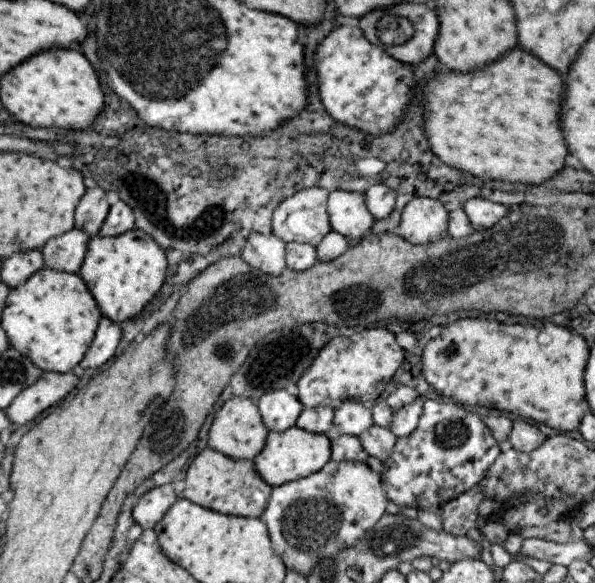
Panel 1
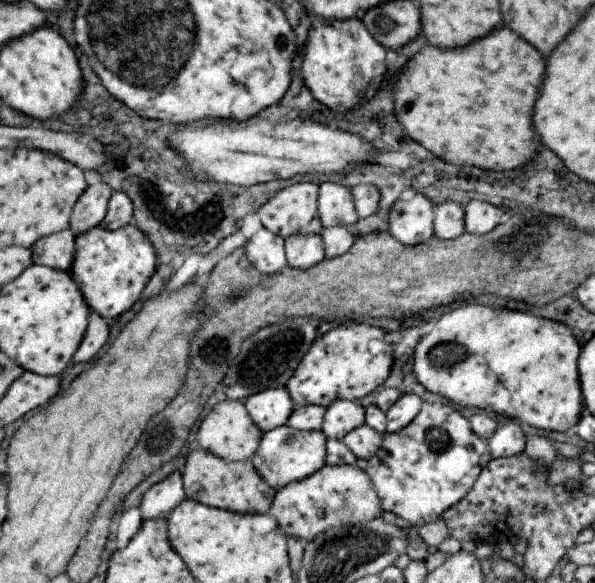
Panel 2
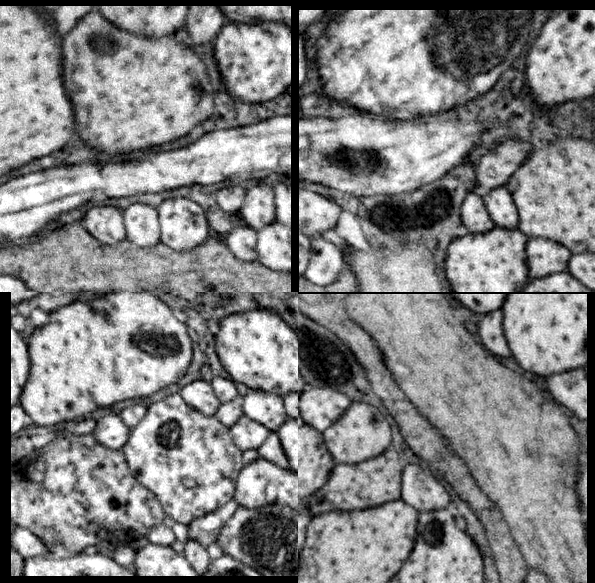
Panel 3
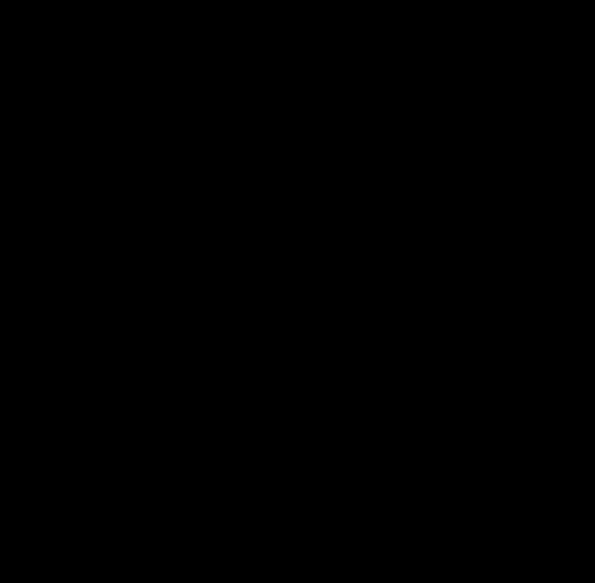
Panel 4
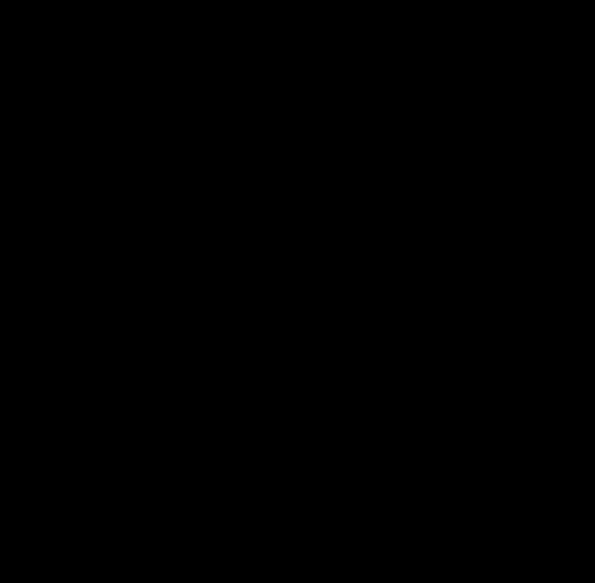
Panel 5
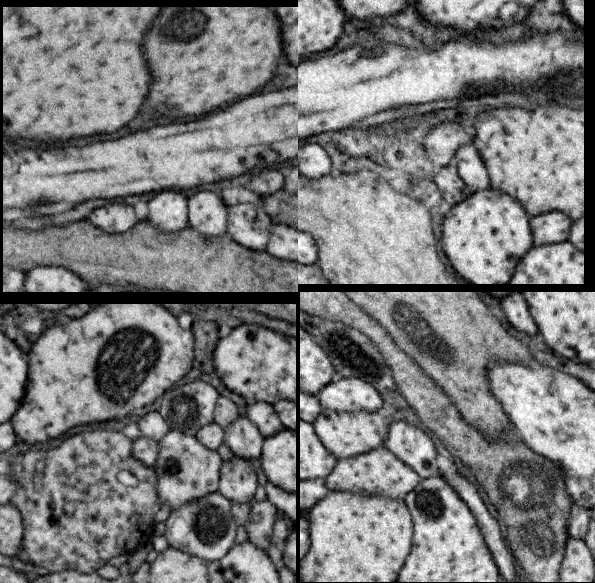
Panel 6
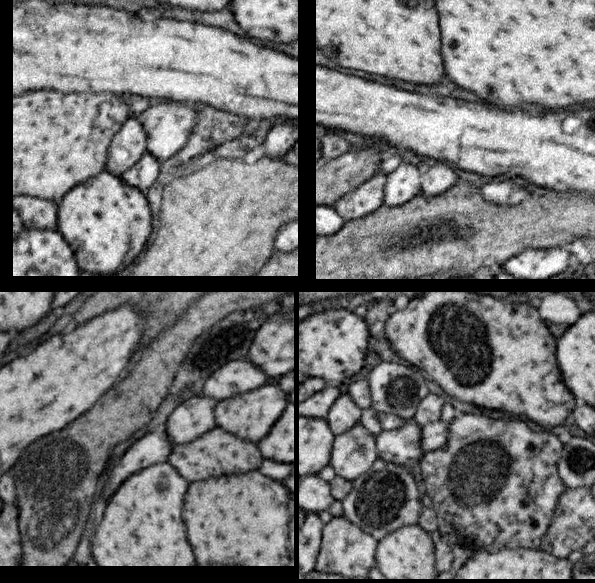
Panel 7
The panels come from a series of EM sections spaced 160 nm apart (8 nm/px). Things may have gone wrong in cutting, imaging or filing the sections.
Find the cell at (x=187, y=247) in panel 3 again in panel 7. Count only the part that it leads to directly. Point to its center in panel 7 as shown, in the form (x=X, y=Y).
(x=404, y=183)

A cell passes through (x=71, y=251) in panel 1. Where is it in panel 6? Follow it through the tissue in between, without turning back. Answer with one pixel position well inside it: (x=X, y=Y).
(x=550, y=228)

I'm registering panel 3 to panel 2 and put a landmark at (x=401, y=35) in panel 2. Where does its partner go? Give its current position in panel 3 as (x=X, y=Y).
(x=186, y=41)

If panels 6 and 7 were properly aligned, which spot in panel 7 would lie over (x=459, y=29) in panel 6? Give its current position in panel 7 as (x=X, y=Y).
(x=135, y=21)

